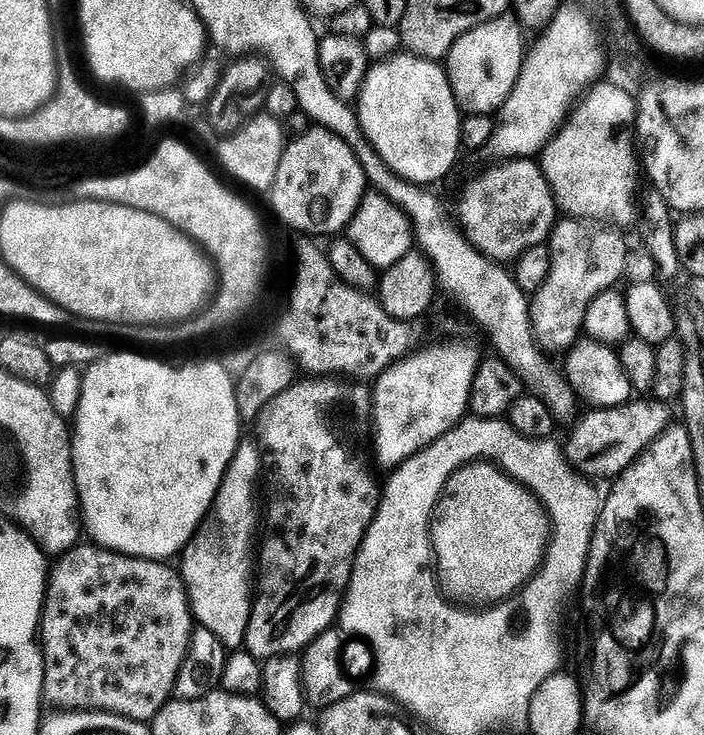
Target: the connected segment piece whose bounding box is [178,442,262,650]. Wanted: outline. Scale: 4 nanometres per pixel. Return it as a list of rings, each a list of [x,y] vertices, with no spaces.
[[[248,442],[241,443],[240,447],[237,448],[234,458],[230,462],[230,466],[226,470],[226,474],[222,478],[220,483],[220,489],[216,495],[216,501],[212,504],[212,508],[208,511],[207,516],[204,517],[203,522],[201,522],[199,528],[196,530],[195,536],[193,536],[192,541],[184,547],[182,553],[182,559],[184,561],[178,564],[178,571],[184,578],[184,585],[188,591],[188,601],[192,607],[192,614],[195,623],[199,627],[210,630],[210,634],[215,634],[218,639],[224,643],[224,647],[229,650],[238,650],[244,648],[244,639],[246,638],[246,630],[248,629],[248,623],[250,622],[250,614],[252,613],[252,601],[254,599],[254,540],[252,544],[252,535],[257,535],[258,524],[256,528],[256,502],[254,500],[256,496],[256,479],[260,476],[260,456],[262,460],[262,452],[255,443],[248,444]]]

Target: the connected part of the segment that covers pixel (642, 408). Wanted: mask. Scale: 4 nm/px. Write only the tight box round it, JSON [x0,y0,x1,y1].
[566,398,673,478]

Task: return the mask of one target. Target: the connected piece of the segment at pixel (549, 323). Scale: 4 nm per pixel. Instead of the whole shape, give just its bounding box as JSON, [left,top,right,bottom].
[530,218,630,353]

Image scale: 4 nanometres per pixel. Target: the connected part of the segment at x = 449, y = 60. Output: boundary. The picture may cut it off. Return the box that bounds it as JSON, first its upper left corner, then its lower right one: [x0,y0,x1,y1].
[446,18,526,116]

